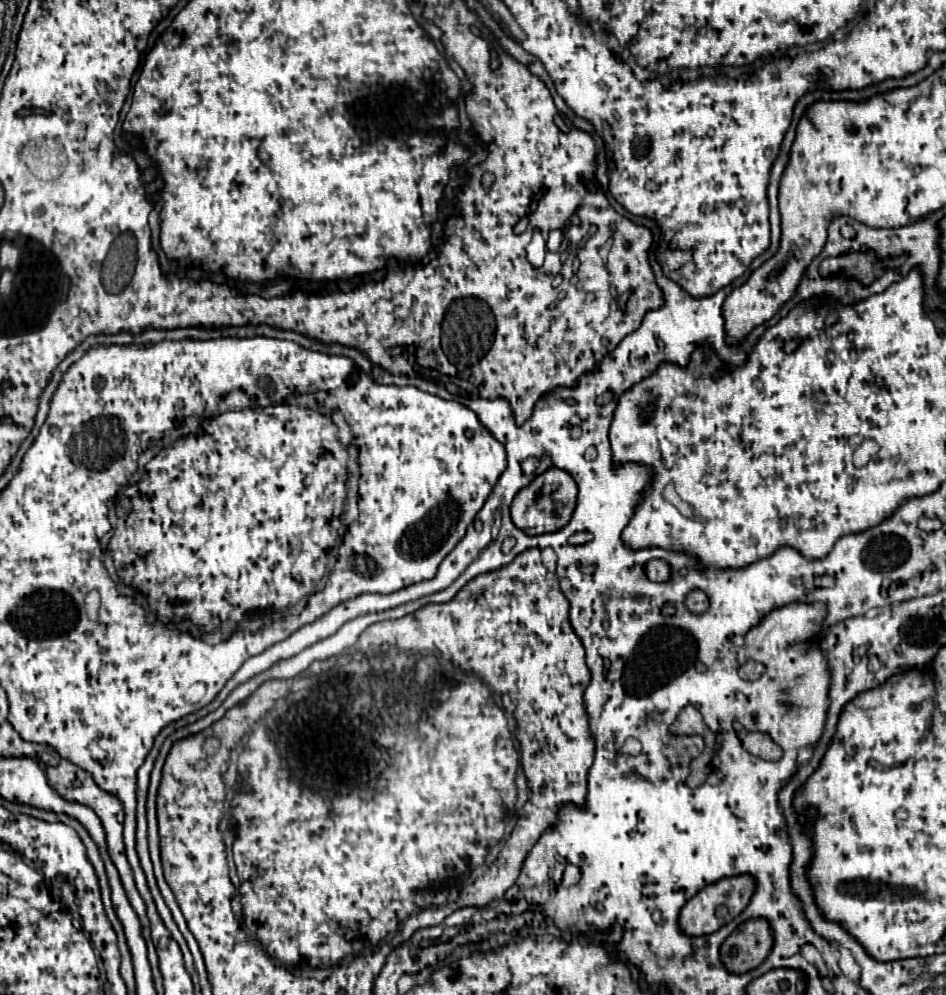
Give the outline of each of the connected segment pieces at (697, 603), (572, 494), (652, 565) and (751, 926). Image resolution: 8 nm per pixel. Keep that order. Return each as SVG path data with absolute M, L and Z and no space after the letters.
M691 591L689 597L687 597L687 603L689 603L687 609L689 609L691 613L701 615L701 613L705 613L707 607L709 607L709 597L707 597L703 591Z
M549 469L543 475L533 477L533 481L515 495L511 503L511 521L529 537L553 533L569 523L575 509L575 501L577 501L577 485L573 477L567 471Z
M653 559L647 563L647 577L651 581L667 581L669 579L669 565L665 561L659 561L659 559Z
M749 919L721 945L721 961L731 973L747 973L759 967L771 953L773 935L767 919Z

